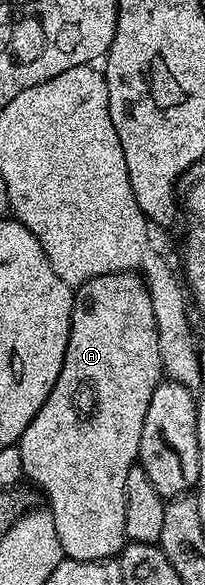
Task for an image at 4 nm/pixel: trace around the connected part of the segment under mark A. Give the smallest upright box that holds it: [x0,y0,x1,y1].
[17,271,164,561]

